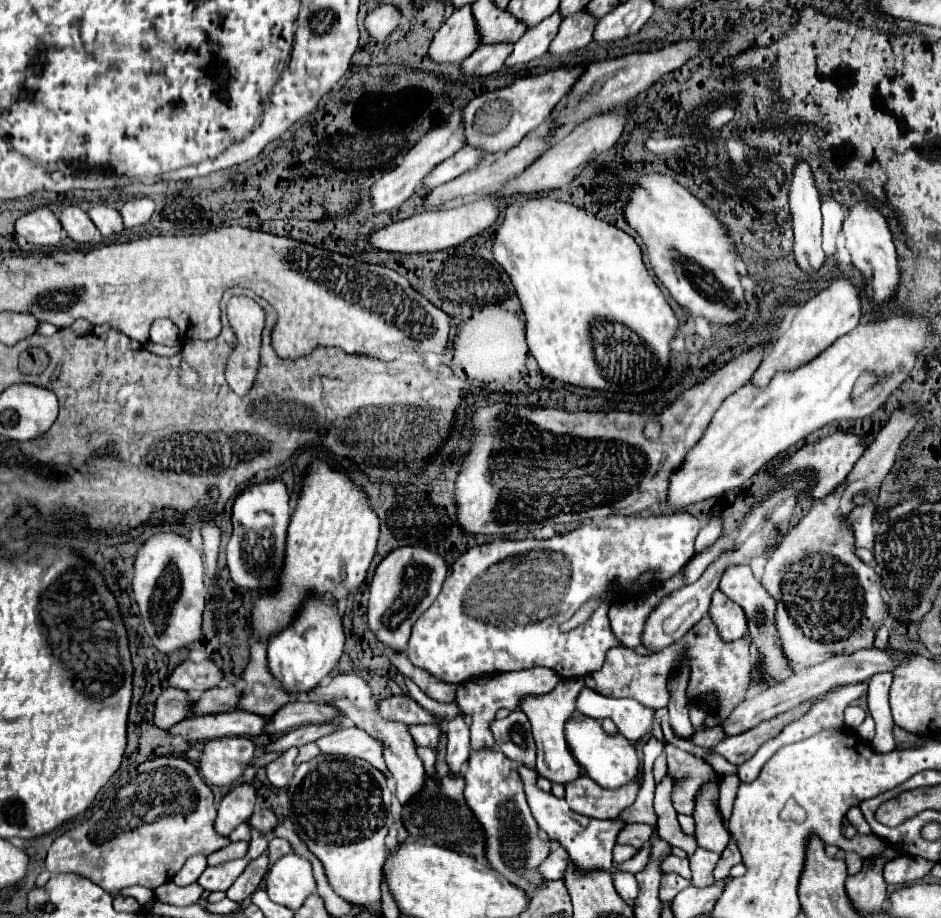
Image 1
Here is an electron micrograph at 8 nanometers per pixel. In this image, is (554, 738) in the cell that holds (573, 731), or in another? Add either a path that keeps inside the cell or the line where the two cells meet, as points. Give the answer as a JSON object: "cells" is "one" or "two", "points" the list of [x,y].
{"cells":"two","points":[[578,714],[565,723],[564,738],[568,743],[568,748],[572,751],[572,756],[581,766],[584,774]]}

